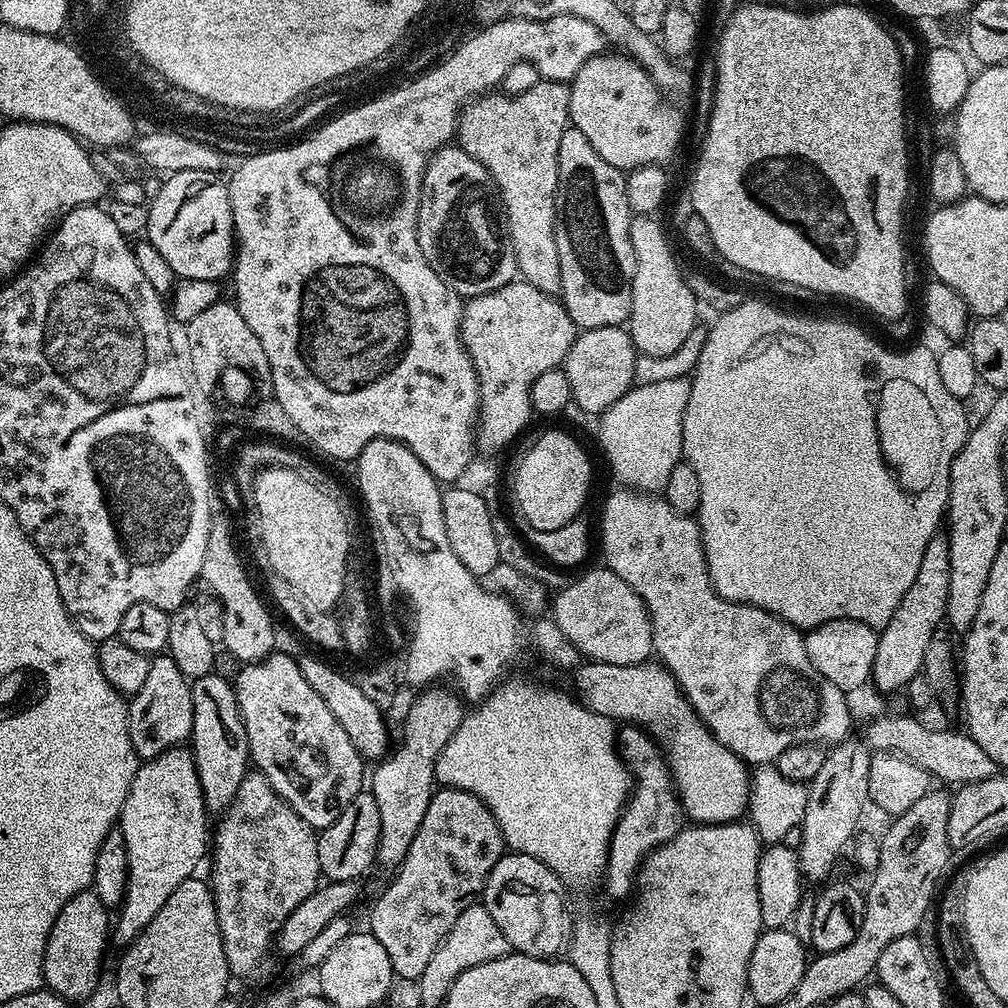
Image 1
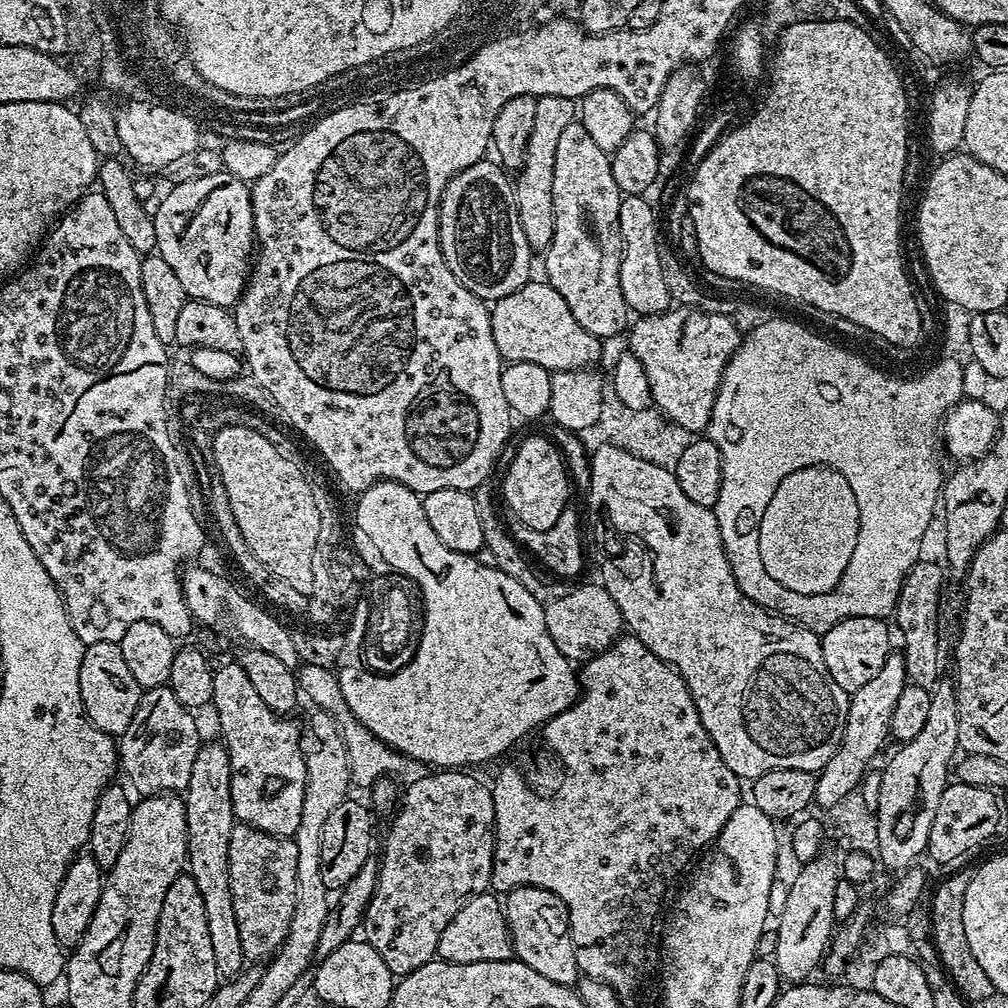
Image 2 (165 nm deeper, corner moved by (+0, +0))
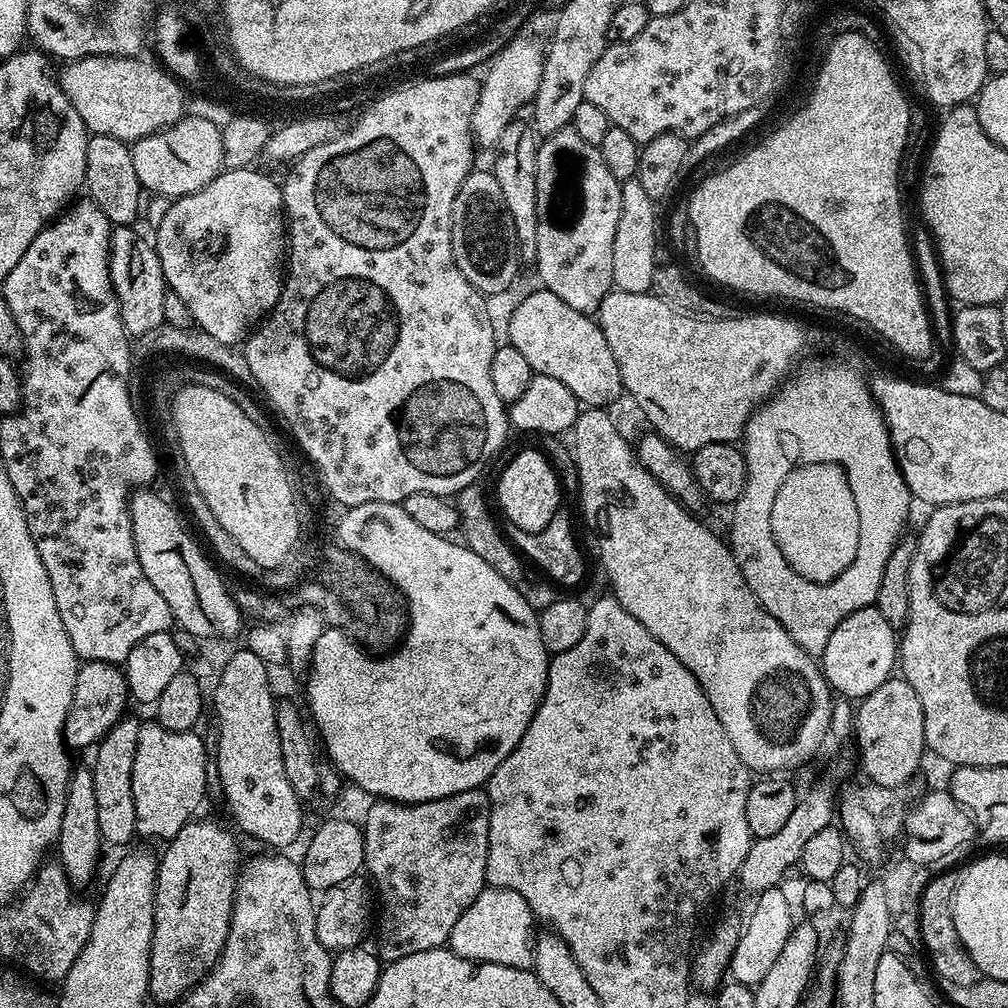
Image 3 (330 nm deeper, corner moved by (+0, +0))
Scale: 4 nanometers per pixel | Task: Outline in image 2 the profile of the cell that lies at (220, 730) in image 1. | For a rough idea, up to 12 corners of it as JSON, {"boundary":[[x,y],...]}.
{"boundary":[[201,743],[182,793],[186,872],[214,966],[246,967],[234,894],[230,754]]}

